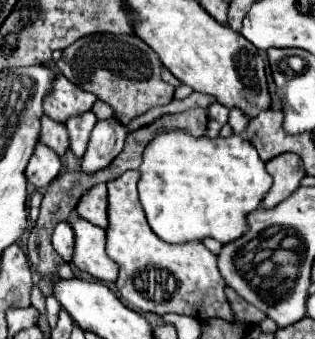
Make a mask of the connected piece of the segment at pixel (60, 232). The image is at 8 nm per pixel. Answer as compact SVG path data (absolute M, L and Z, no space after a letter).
M58 223L52 235L54 249L60 253L60 257L70 263L74 255L74 229L68 223Z

